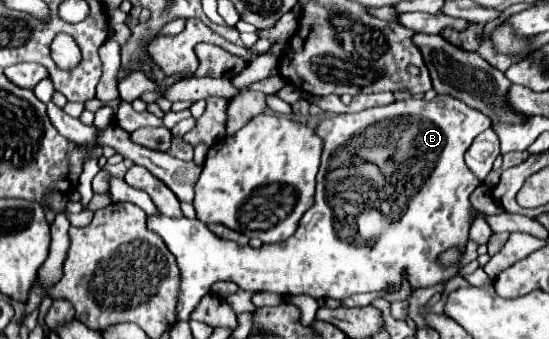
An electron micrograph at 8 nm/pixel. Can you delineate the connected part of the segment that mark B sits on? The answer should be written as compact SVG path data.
M436 95L432 101L394 101L384 107L324 119L316 129L316 135L324 141L324 151L316 177L314 205L302 215L300 227L290 239L258 249L224 241L198 219L148 217L148 229L164 239L166 247L174 253L182 275L176 307L178 321L188 321L200 297L204 297L216 281L234 281L240 289L250 293L272 291L280 295L310 295L314 299L346 299L356 293L380 291L388 283L400 287L402 269L410 271L412 287L430 287L448 281L458 265L444 269L438 263L438 255L454 245L464 251L472 225L468 197L480 185L466 167L464 153L474 137L488 127L492 127L492 121L484 113L450 95Z

